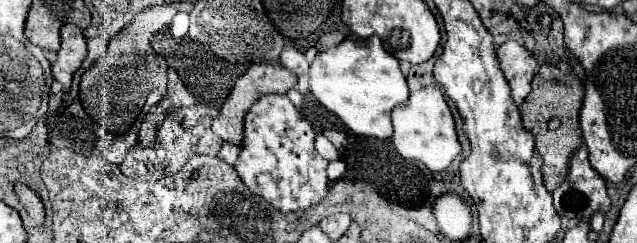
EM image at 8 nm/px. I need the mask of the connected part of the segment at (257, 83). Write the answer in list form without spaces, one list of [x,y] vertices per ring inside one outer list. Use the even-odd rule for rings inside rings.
[[[255,64],[251,66],[233,86],[231,94],[227,96],[225,104],[221,106],[217,118],[213,120],[213,132],[217,136],[221,136],[225,142],[231,144],[241,144],[243,142],[243,118],[247,114],[247,110],[251,108],[251,104],[261,98],[263,94],[285,94],[289,88],[293,88],[297,84],[297,78],[293,78],[293,74],[289,74],[289,70],[285,70],[283,66],[263,66],[263,64]]]

